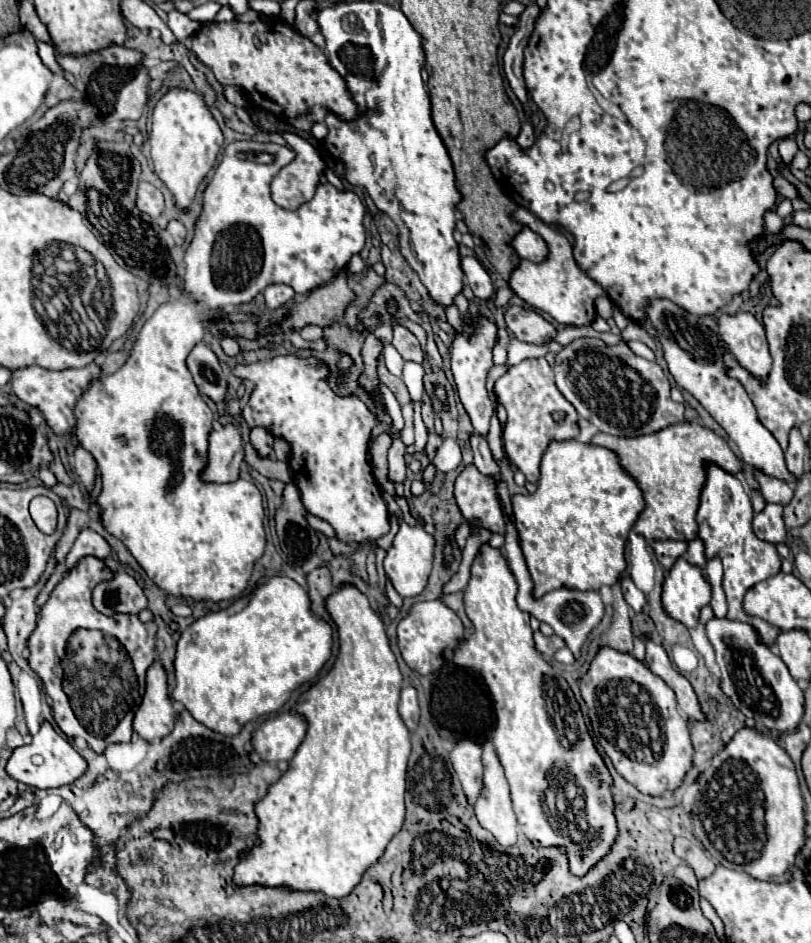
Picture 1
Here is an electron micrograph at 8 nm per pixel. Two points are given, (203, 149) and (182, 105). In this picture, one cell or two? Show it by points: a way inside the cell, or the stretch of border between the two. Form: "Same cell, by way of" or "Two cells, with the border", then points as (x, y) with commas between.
Same cell, by way of (191, 128)

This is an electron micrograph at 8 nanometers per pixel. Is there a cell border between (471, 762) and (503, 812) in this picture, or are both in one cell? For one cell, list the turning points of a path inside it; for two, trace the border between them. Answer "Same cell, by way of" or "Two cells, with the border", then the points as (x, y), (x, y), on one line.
Two cells, with the border (474, 806), (483, 786), (482, 778), (484, 765), (482, 762), (482, 747), (480, 746), (480, 744)

